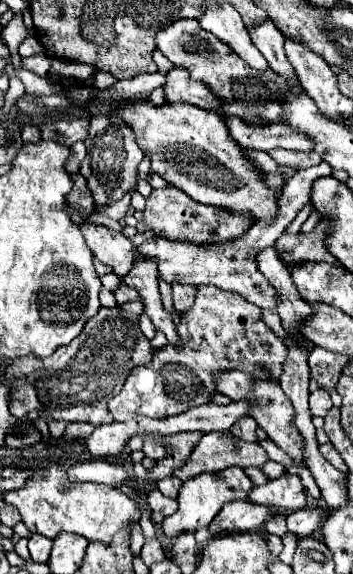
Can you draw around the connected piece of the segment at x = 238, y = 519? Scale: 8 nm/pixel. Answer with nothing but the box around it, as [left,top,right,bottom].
[194,500,270,542]

